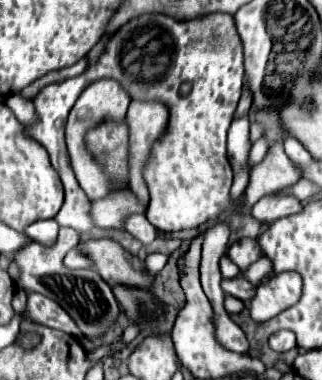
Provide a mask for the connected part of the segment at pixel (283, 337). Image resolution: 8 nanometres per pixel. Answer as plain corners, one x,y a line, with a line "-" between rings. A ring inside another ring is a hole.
289,330
275,332
275,334
269,338
269,348
271,348
275,354
279,354
279,356
291,352
291,350
295,348
295,336
293,336
293,332
289,332

